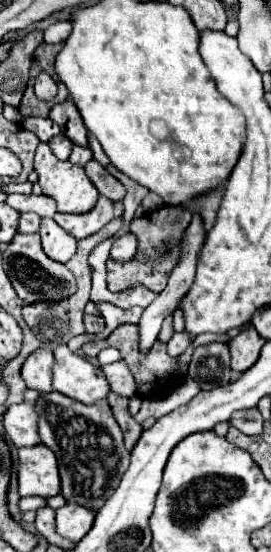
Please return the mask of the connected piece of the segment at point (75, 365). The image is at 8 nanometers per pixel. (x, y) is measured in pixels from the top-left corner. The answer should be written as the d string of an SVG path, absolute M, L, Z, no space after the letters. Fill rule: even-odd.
M61 344L53 351L53 389L77 399L85 405L101 401L109 395L109 385L99 367Z

